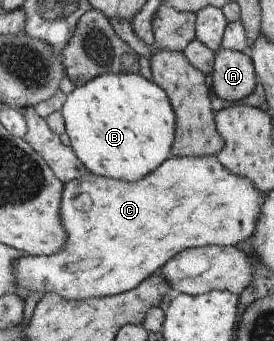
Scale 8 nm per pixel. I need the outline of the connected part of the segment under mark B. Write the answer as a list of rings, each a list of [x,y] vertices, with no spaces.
[[[106,73],[81,87],[76,87],[67,97],[61,110],[64,126],[73,153],[93,175],[137,181],[154,172],[170,157],[176,138],[177,121],[168,94],[155,82],[145,80],[139,73]]]

